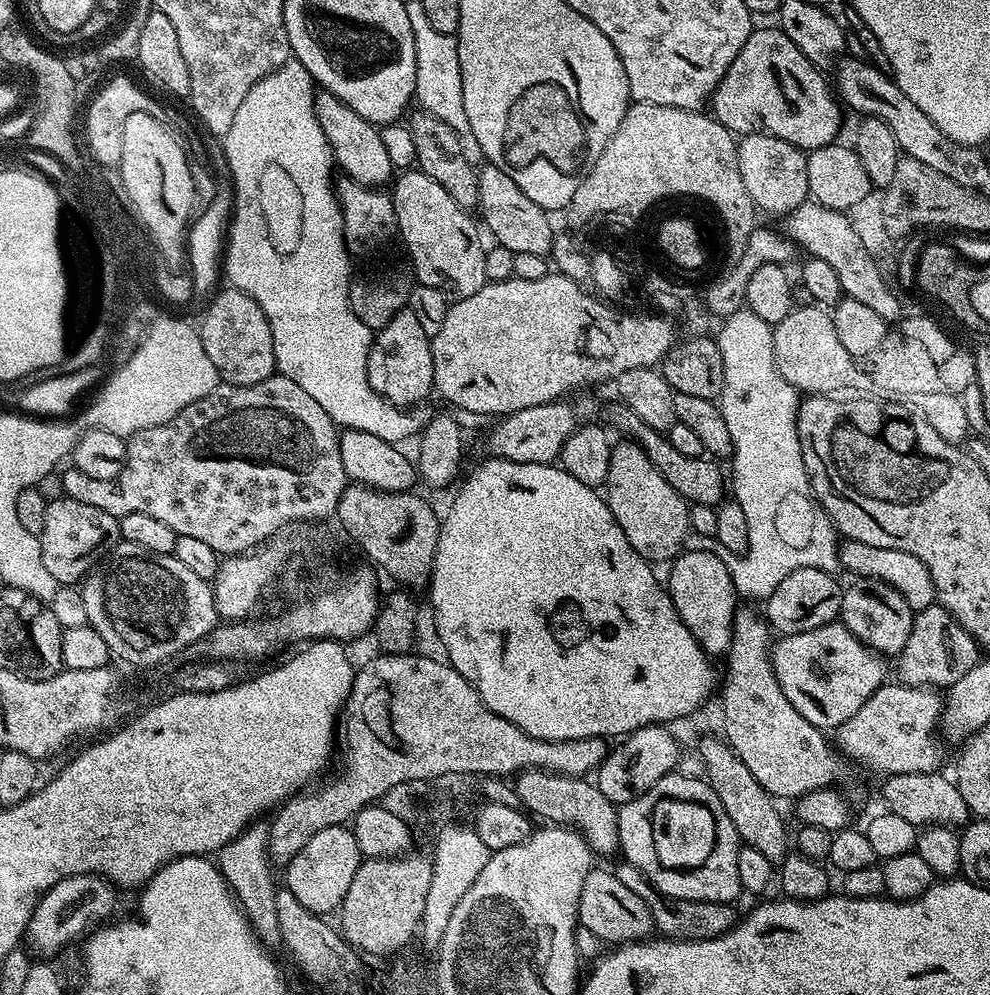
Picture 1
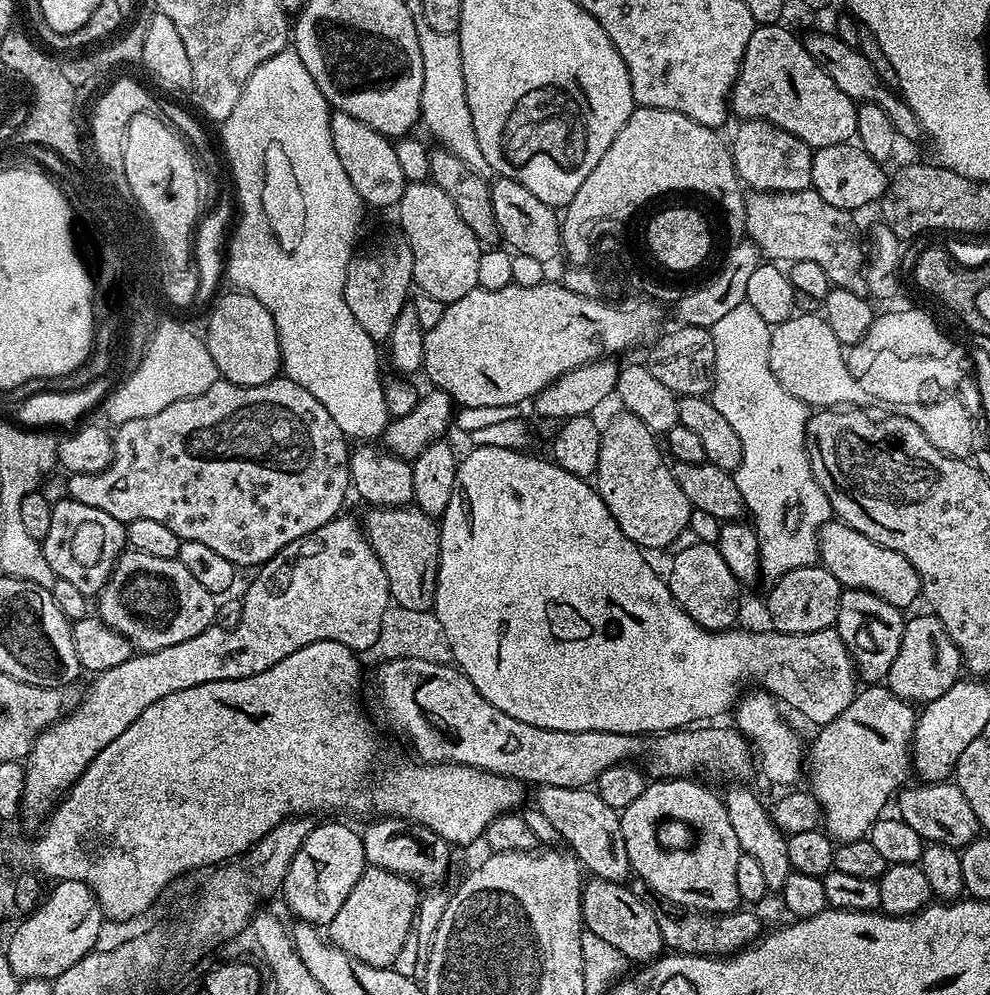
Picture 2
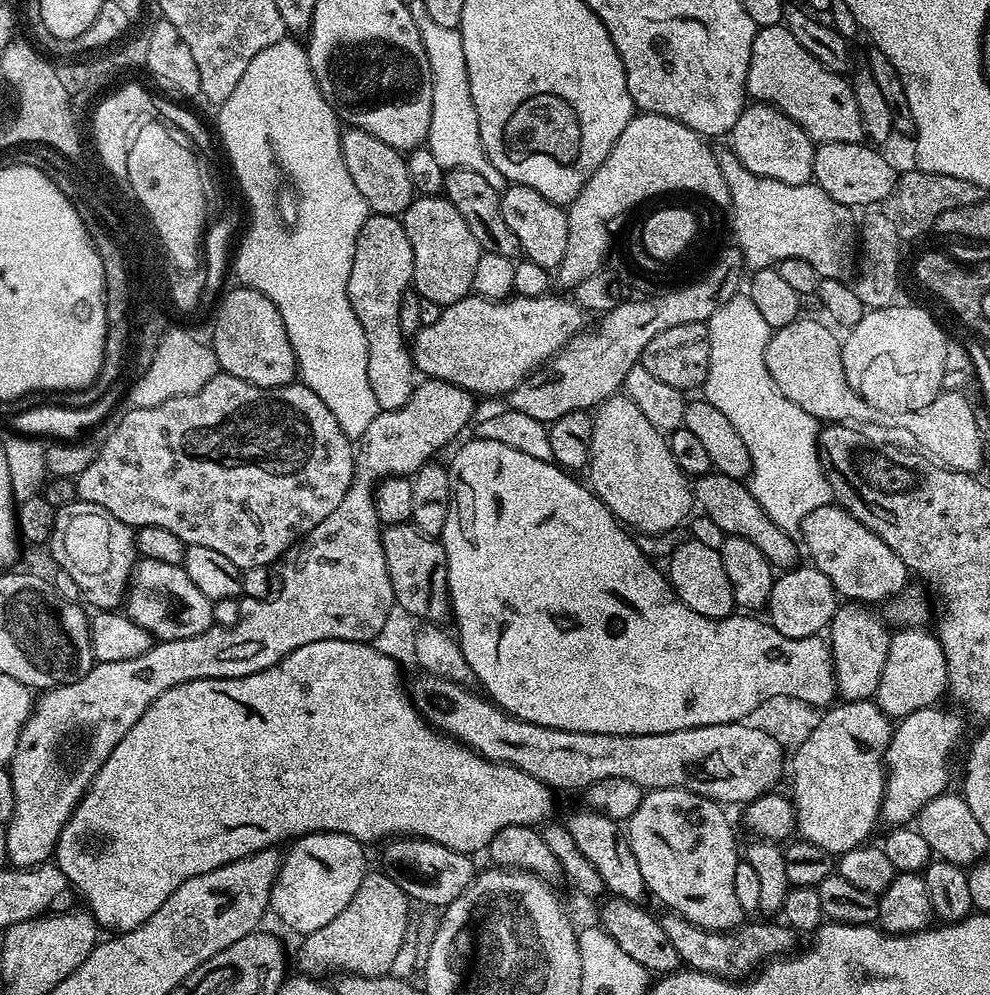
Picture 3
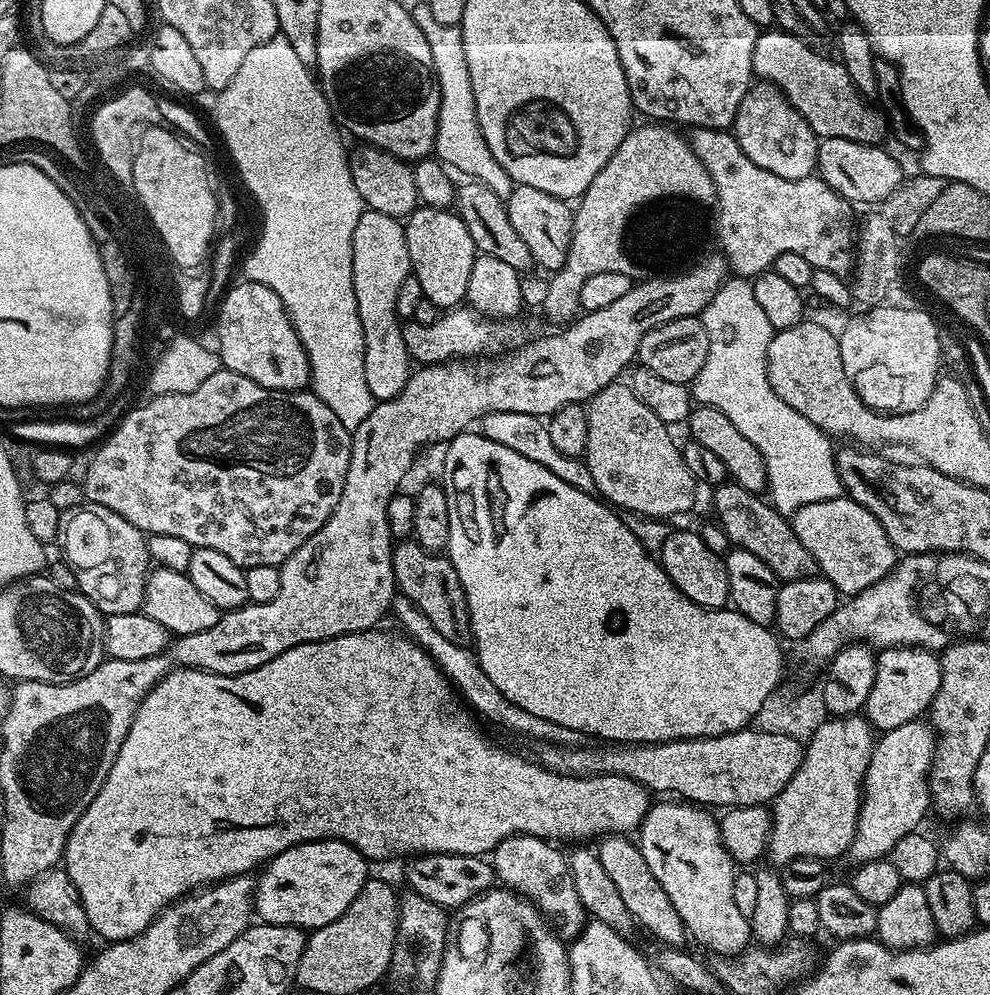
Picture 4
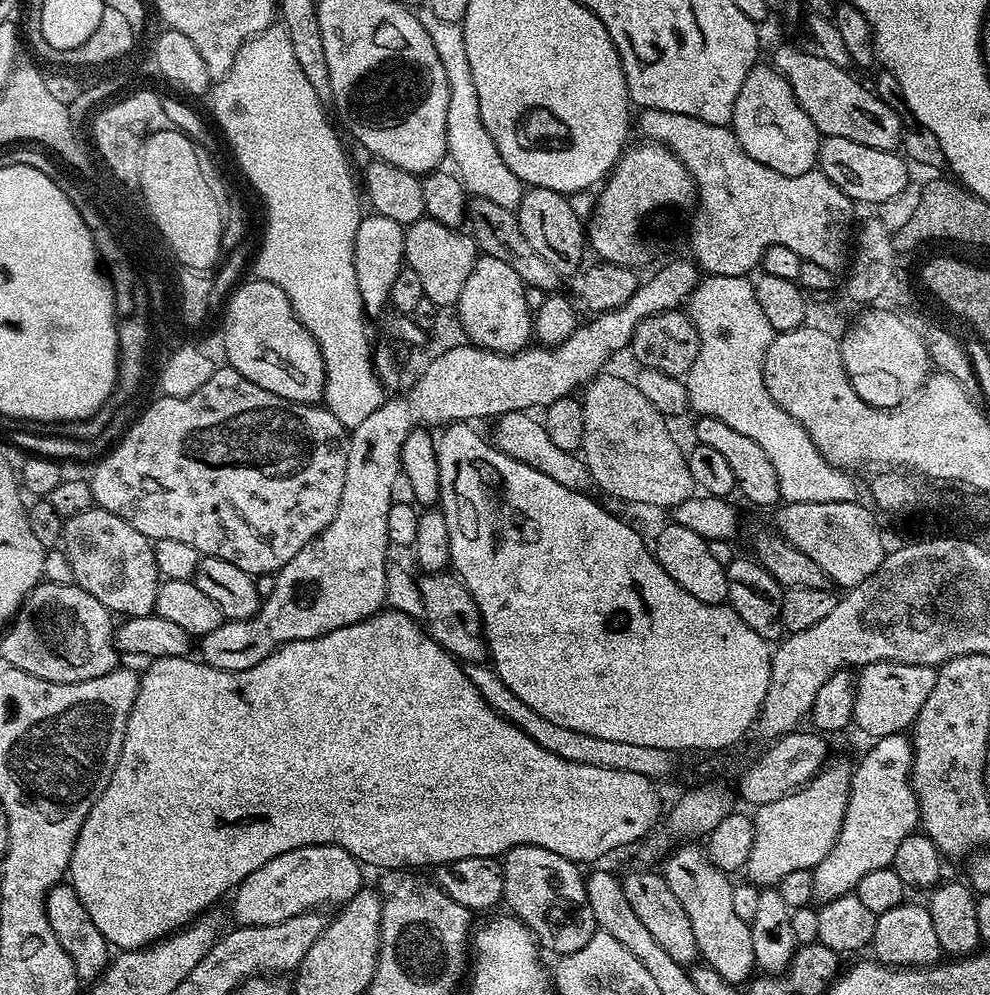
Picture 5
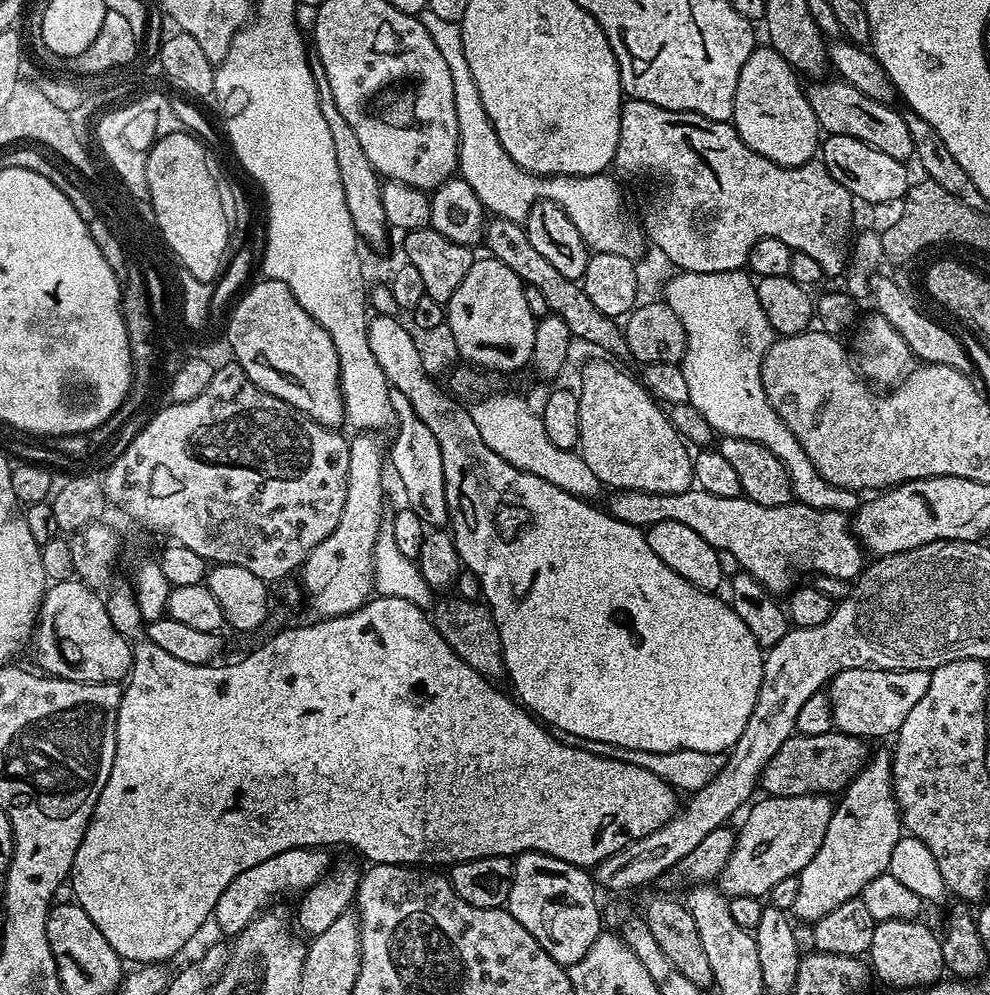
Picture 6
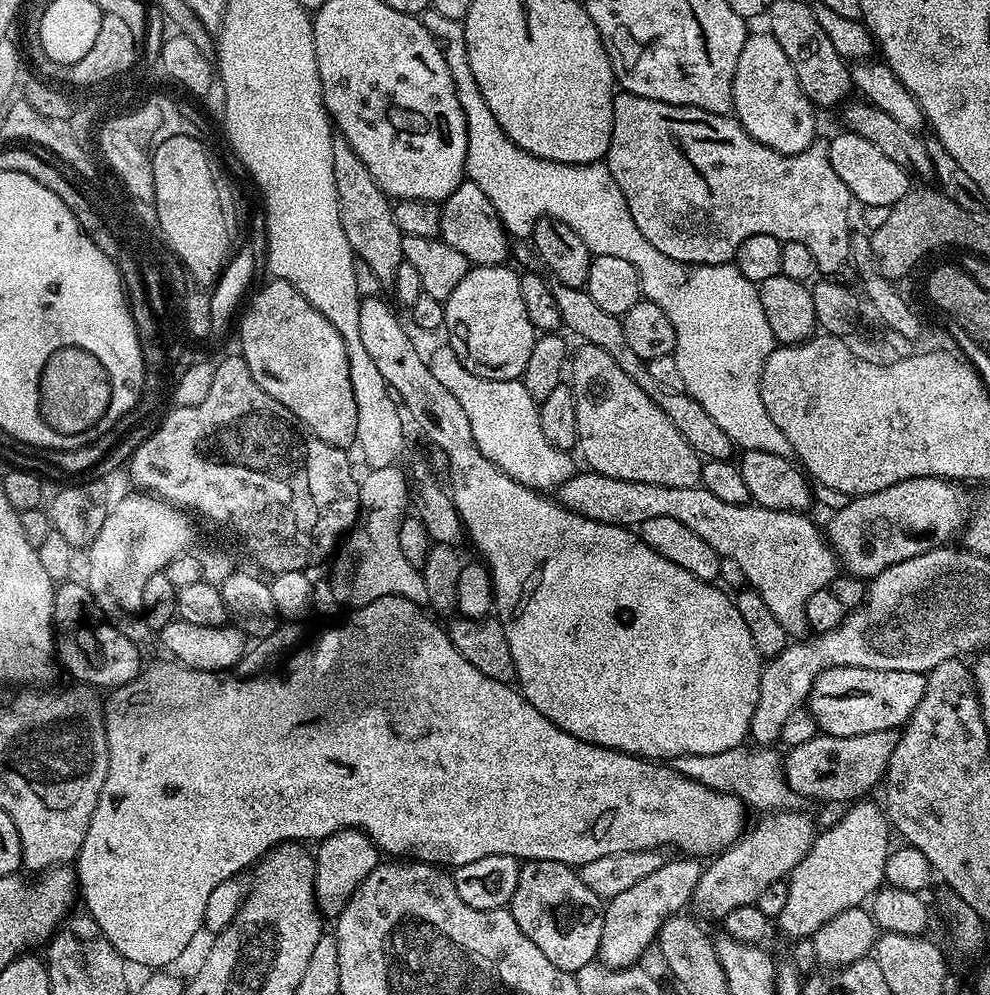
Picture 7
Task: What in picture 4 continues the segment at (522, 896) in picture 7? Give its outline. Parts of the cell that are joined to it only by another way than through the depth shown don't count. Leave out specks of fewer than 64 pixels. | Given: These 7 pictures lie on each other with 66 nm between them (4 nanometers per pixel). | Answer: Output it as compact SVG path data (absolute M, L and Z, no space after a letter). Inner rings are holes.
M511 836L498 842L490 854L490 863L503 887L531 900L556 935L565 942L571 942L584 931L586 911L575 890L568 857L556 848L559 847L555 843L537 836Z

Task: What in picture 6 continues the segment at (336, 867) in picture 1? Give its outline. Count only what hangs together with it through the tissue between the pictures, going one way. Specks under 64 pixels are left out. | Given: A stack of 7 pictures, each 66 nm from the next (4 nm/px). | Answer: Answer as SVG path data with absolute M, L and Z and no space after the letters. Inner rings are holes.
M295 848L282 854L274 854L274 858L266 858L266 862L250 866L250 870L242 870L242 874L238 874L238 878L234 878L234 882L230 882L217 898L214 924L216 920L217 926L228 935L228 938L234 938L271 905L268 904L271 900L276 900L287 892L296 892L295 894L307 892L330 871L326 853L327 851L319 848Z

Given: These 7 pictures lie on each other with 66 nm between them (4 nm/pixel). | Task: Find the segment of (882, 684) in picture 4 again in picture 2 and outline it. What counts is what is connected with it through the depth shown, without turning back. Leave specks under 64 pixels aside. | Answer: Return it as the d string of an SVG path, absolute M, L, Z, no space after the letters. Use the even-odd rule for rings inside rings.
M931 614L909 615L904 621L898 658L894 658L886 677L886 687L909 704L923 706L934 702L934 698L942 698L942 694L946 694L946 690L950 690L950 686L954 686L961 676L960 651L950 634L946 634L940 619Z

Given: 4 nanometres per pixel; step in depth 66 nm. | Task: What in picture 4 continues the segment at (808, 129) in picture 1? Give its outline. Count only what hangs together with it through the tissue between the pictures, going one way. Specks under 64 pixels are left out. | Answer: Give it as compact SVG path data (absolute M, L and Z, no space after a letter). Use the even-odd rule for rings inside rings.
M764 30L754 42L753 73L772 84L806 118L818 138L850 138L850 142L883 145L890 132L889 118L875 103L861 96L839 59L823 56L800 41L794 32Z

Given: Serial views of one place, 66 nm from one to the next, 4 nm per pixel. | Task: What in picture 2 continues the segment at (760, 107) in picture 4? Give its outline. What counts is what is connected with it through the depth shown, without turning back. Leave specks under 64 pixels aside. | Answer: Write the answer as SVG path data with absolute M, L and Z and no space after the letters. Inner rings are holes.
M746 120L730 136L730 151L736 173L749 189L757 192L801 192L812 188L812 154L806 142L794 138L769 120Z

